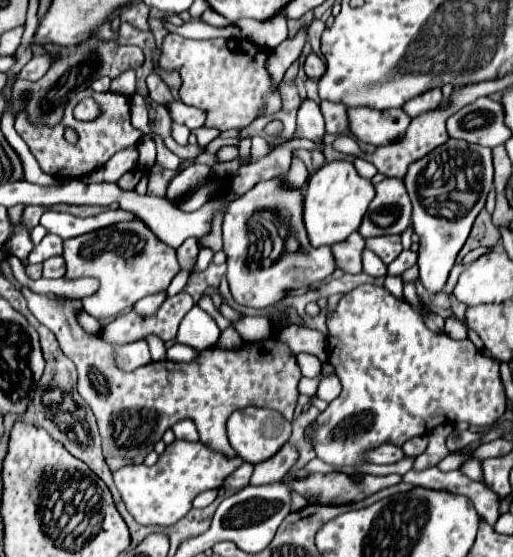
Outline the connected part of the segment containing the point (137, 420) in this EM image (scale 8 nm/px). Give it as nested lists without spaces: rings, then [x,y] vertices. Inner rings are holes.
[[[24,290],[24,298],[28,302],[30,312],[38,318],[38,322],[42,322],[46,328],[50,328],[54,332],[56,340],[60,342],[62,352],[76,364],[78,392],[88,402],[88,406],[92,408],[94,416],[96,416],[100,436],[102,436],[104,458],[106,458],[110,470],[118,470],[120,466],[132,464],[132,462],[144,462],[146,454],[162,438],[166,428],[172,428],[182,418],[194,420],[200,440],[206,446],[210,446],[210,450],[214,450],[218,454],[226,454],[228,458],[236,456],[236,452],[230,448],[230,442],[226,436],[226,418],[230,418],[230,414],[236,412],[238,408],[246,408],[246,406],[270,408],[270,410],[278,410],[286,420],[292,420],[296,400],[298,400],[296,386],[300,380],[300,368],[298,368],[296,358],[290,352],[290,348],[286,344],[282,344],[280,340],[276,340],[274,336],[270,336],[268,340],[262,340],[262,342],[240,346],[236,350],[222,350],[218,346],[212,346],[212,348],[206,348],[194,362],[188,362],[188,364],[176,364],[170,360],[162,360],[162,362],[150,362],[150,364],[140,366],[138,370],[132,370],[132,372],[124,372],[124,370],[118,370],[118,364],[114,362],[114,350],[110,350],[104,342],[92,338],[88,332],[84,332],[78,326],[76,310],[82,308],[78,300],[70,300],[70,302],[62,304],[62,302],[52,300],[50,296],[34,294],[30,290]]]

